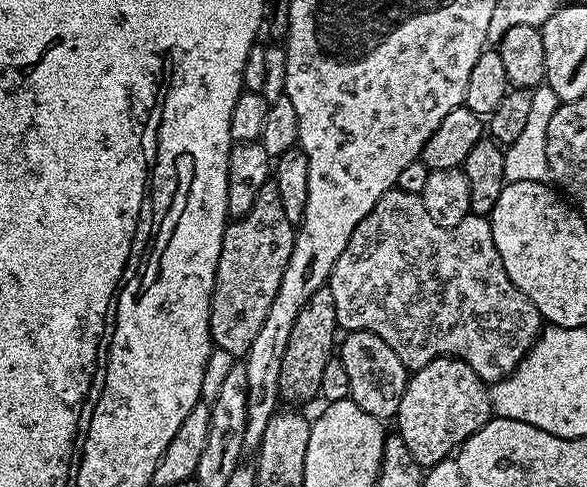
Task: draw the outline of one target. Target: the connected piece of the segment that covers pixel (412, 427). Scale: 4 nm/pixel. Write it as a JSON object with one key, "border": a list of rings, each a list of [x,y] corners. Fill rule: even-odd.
{"border":[[[437,358],[413,371],[396,415],[396,432],[423,468],[450,457],[492,417],[490,392],[482,377],[459,358]]]}

